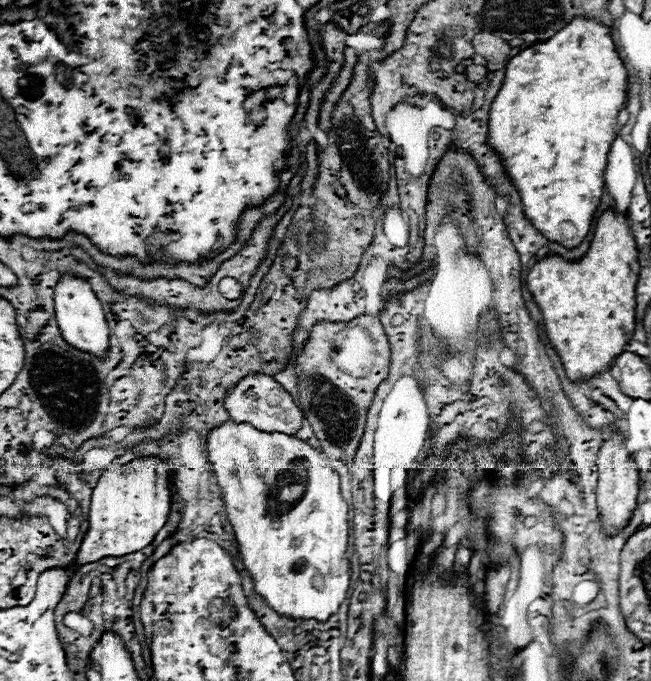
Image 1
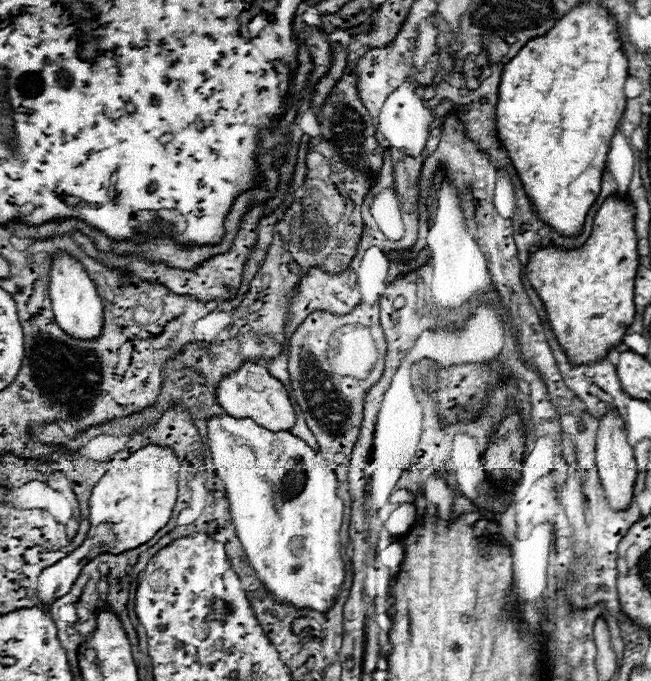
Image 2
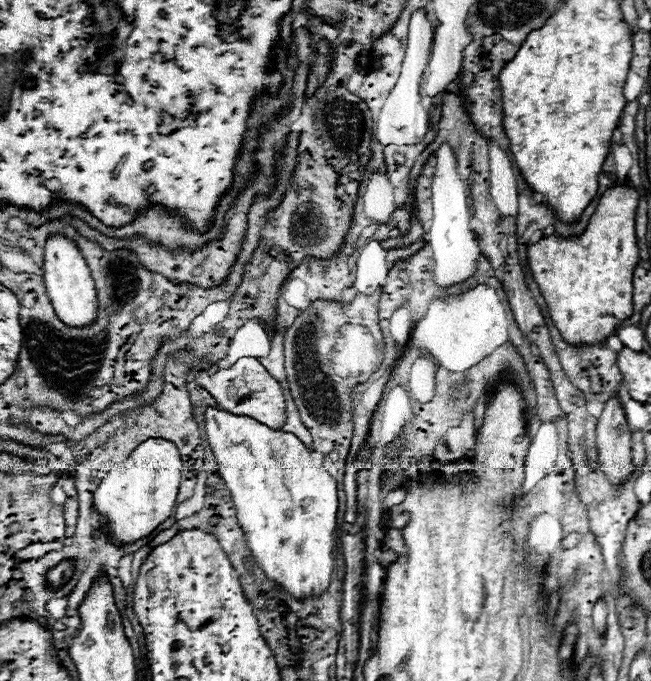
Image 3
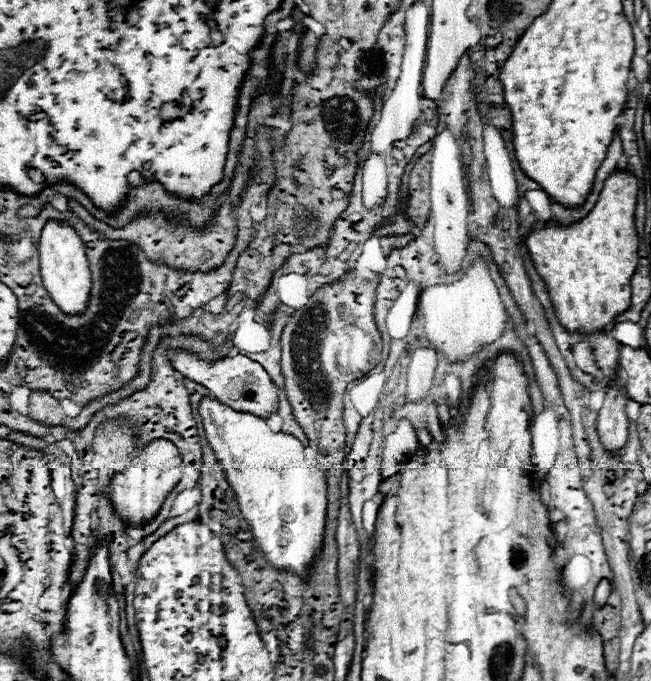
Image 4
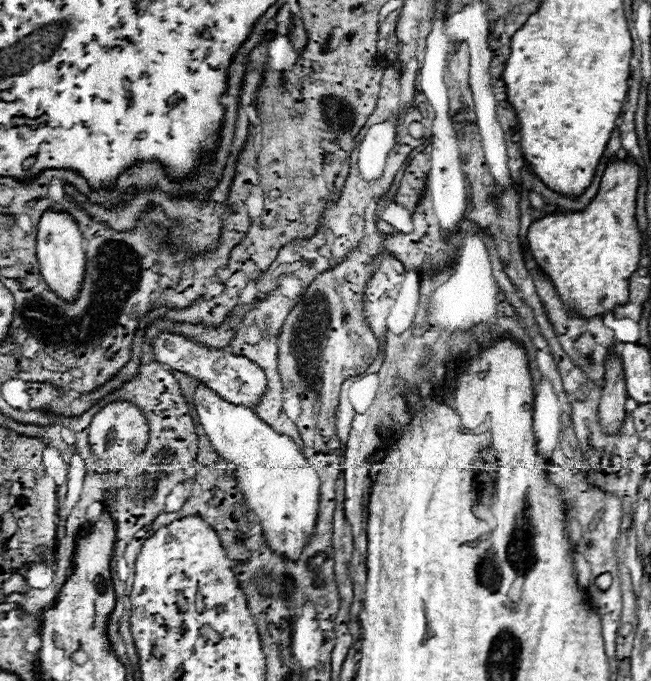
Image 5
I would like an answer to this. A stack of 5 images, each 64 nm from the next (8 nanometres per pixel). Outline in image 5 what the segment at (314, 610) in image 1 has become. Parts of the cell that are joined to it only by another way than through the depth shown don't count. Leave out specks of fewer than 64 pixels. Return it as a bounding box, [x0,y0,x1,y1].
[192,382,320,560]

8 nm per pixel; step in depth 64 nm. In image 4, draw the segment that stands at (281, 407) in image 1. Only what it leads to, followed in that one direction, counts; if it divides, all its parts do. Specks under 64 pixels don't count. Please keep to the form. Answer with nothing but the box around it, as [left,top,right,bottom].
[168,350,278,418]

